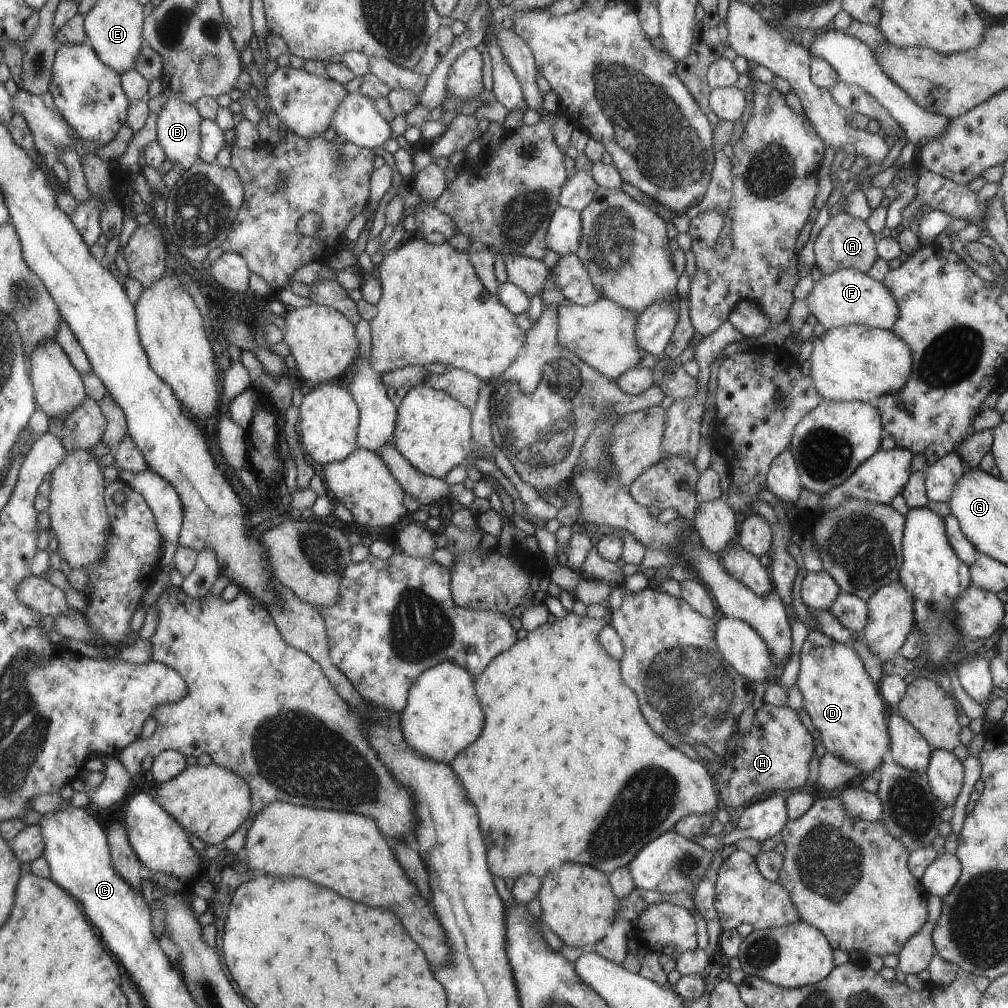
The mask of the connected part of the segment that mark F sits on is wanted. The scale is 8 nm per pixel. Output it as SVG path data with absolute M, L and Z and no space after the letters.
M842 268L830 275L822 274L817 282L813 282L805 300L810 314L813 314L825 329L865 325L869 328L887 330L895 324L899 316L898 305L886 285L854 268Z

